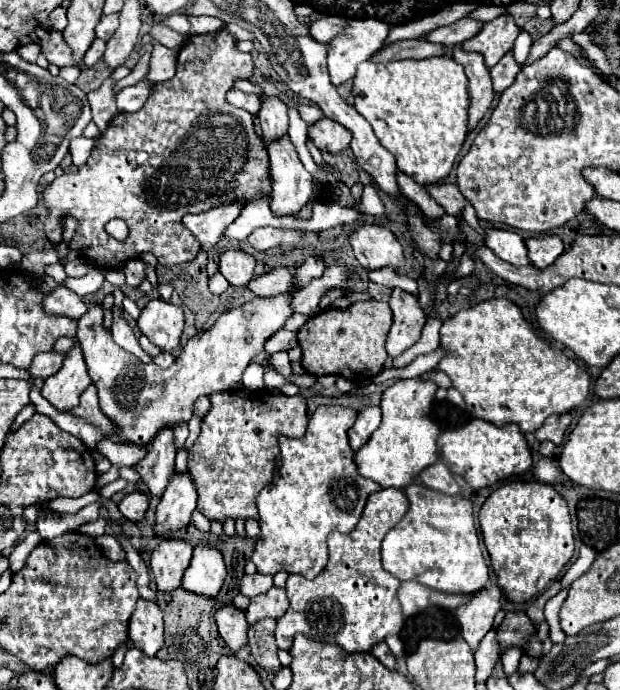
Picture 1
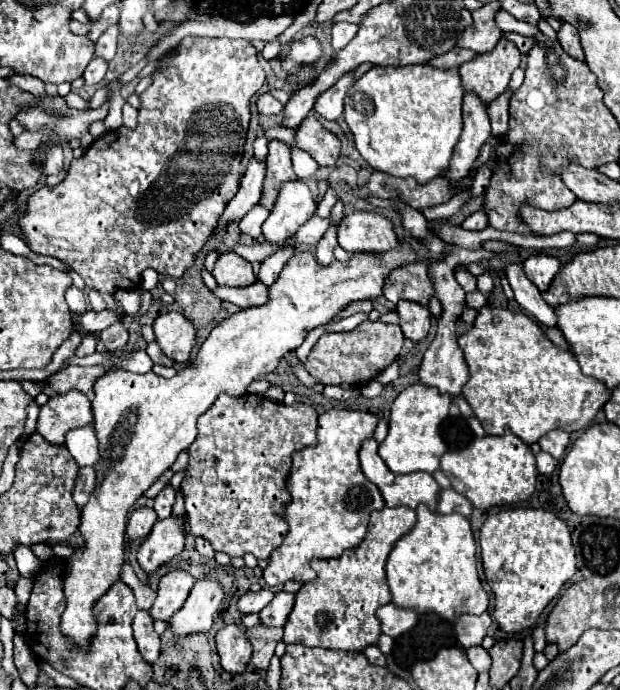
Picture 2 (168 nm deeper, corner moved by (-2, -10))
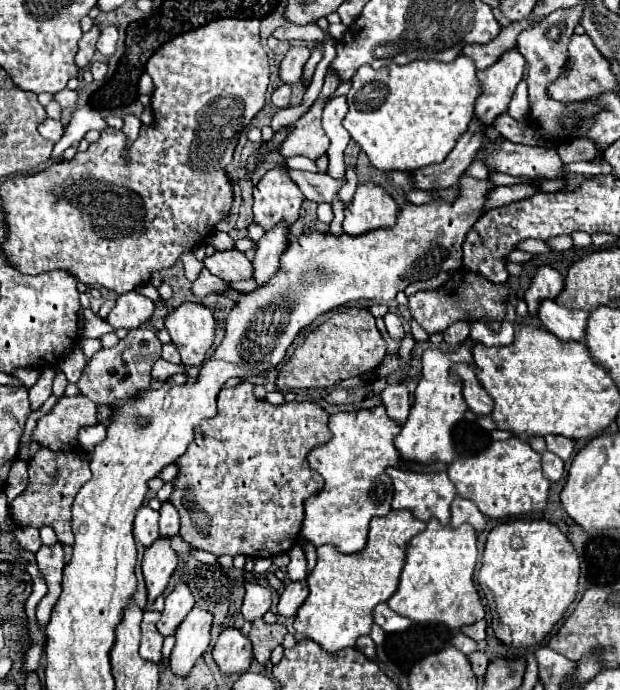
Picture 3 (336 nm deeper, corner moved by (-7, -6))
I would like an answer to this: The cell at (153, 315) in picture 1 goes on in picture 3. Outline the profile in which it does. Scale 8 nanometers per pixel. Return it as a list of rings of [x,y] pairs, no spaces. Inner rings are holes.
[[[184,302],[166,316],[166,330],[180,352],[184,366],[200,366],[214,342],[216,320],[210,308]]]

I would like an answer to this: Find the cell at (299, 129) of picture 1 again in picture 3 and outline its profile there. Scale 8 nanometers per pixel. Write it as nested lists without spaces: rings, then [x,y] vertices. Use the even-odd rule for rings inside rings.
[[[302,156],[288,158],[288,160],[286,160],[286,166],[290,166],[290,168],[298,168],[298,170],[312,170],[312,172],[320,172],[314,160],[310,160],[310,158],[302,158]]]

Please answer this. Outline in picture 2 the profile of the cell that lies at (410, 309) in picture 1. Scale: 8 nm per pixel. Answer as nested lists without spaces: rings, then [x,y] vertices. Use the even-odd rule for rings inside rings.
[[[399,300],[397,302],[397,314],[399,314],[399,326],[407,340],[419,342],[429,332],[429,310],[417,302]]]

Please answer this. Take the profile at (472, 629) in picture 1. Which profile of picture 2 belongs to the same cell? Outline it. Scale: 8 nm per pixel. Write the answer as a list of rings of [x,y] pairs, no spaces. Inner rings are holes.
[[[483,612],[479,616],[473,614],[461,614],[455,622],[455,634],[457,640],[463,648],[471,648],[483,642],[483,638],[487,636],[491,628],[491,614]]]

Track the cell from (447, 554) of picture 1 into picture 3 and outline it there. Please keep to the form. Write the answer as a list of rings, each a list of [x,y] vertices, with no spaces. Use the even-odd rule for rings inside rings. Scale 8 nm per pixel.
[[[434,518],[428,522],[424,532],[412,538],[406,552],[398,590],[386,602],[394,612],[422,626],[444,624],[450,630],[460,630],[462,626],[470,626],[484,618],[486,612],[472,582],[478,560],[476,532],[472,526],[442,526]]]

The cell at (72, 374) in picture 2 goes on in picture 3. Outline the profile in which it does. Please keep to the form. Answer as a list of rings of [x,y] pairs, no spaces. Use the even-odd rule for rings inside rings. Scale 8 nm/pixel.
[[[148,326],[130,330],[114,348],[102,348],[94,354],[90,364],[84,368],[84,374],[78,382],[78,388],[96,404],[114,404],[118,400],[134,398],[140,390],[146,390],[152,382],[150,368],[160,358],[162,342],[156,332]]]

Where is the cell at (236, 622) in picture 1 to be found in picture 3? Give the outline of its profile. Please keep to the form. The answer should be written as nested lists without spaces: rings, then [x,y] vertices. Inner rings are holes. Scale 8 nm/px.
[[[226,628],[212,650],[214,662],[224,674],[244,674],[252,662],[250,640],[236,628]]]

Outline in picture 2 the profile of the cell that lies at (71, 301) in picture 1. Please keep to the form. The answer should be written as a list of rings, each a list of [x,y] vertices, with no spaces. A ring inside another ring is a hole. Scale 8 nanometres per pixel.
[[[103,310],[103,312],[83,312],[83,314],[77,314],[75,318],[79,320],[79,326],[85,330],[85,332],[101,332],[105,330],[107,326],[111,326],[113,320],[119,320],[123,314],[123,310],[117,310],[117,312],[109,312],[109,310]]]

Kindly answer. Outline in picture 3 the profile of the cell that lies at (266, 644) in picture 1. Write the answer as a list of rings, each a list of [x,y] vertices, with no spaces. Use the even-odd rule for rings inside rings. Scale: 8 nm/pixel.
[[[262,618],[252,622],[252,630],[248,632],[248,638],[252,642],[252,650],[254,650],[254,658],[260,664],[268,664],[270,662],[270,652],[282,644],[286,636],[286,628],[276,622],[276,624],[266,624]]]

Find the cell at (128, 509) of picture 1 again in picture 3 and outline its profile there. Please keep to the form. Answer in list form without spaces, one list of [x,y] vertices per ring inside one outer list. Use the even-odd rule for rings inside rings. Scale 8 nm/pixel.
[[[142,506],[134,518],[134,536],[142,546],[152,546],[158,540],[158,512],[150,506]]]

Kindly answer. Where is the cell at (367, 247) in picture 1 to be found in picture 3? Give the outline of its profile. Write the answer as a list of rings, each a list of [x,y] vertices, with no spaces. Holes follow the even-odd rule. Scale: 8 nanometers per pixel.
[[[374,180],[360,182],[354,198],[344,206],[344,232],[364,234],[376,228],[390,228],[398,216],[394,198]]]

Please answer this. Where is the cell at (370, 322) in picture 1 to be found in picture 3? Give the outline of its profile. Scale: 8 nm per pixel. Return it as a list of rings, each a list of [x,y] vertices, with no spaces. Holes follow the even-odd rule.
[[[344,308],[316,330],[308,332],[304,342],[296,346],[294,354],[280,368],[276,378],[276,388],[280,392],[290,392],[298,388],[330,388],[340,380],[362,376],[376,370],[386,356],[386,342],[376,328],[376,318],[368,308]]]

